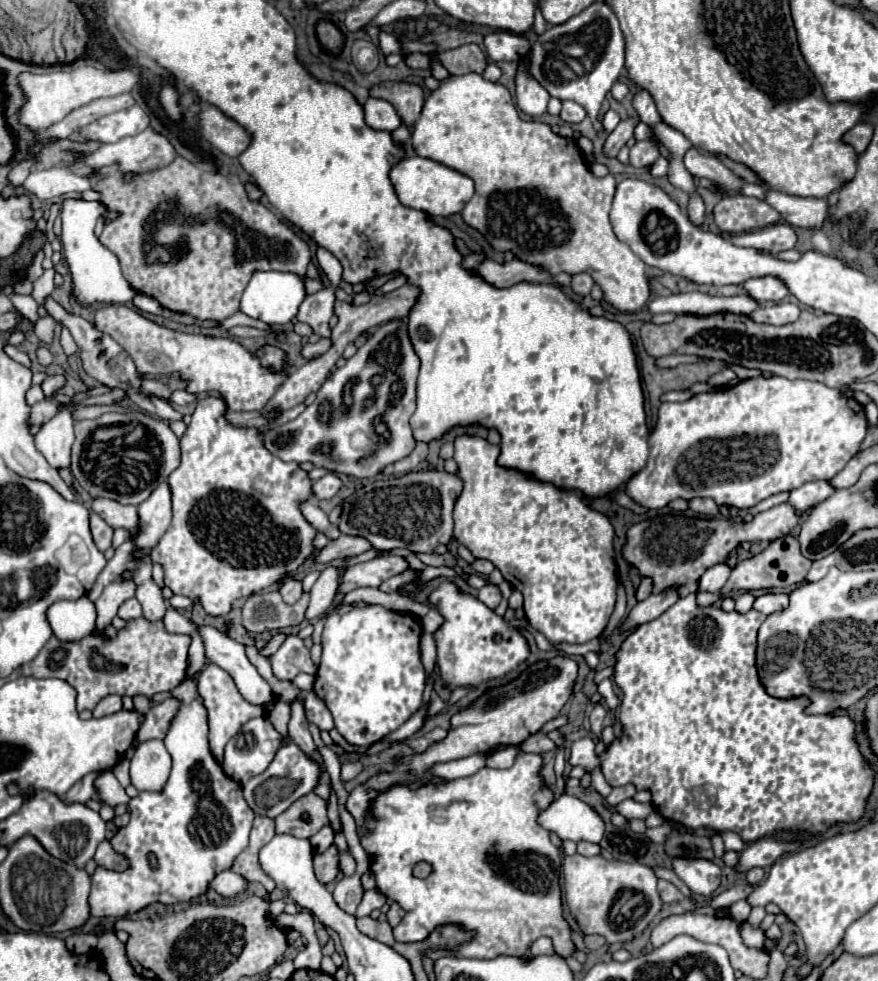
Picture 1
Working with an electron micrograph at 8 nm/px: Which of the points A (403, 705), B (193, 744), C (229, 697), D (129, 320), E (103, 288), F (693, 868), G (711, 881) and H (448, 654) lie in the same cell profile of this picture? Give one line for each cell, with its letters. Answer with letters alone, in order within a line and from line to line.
A
B
C
D
E
F G
H

